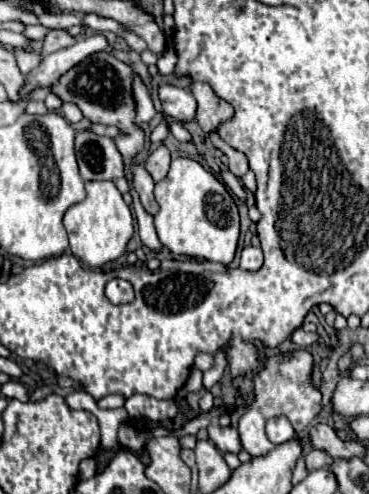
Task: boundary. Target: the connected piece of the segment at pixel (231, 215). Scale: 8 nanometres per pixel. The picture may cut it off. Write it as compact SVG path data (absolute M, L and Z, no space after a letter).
M174 158L170 172L154 188L160 210L154 214L158 238L172 254L230 264L240 234L238 210L226 186L204 170L196 160Z

